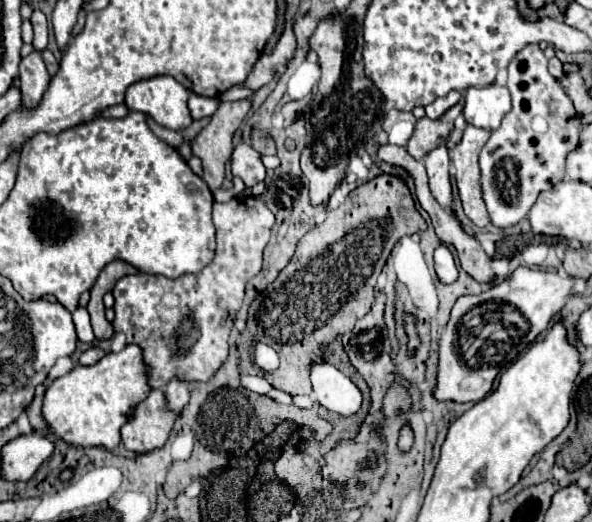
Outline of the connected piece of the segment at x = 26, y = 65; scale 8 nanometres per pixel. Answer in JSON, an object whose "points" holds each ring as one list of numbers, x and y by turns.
{"points":[[33,51,23,57,19,65,19,79,23,91,23,107,35,107,49,85,49,73,41,51]]}

